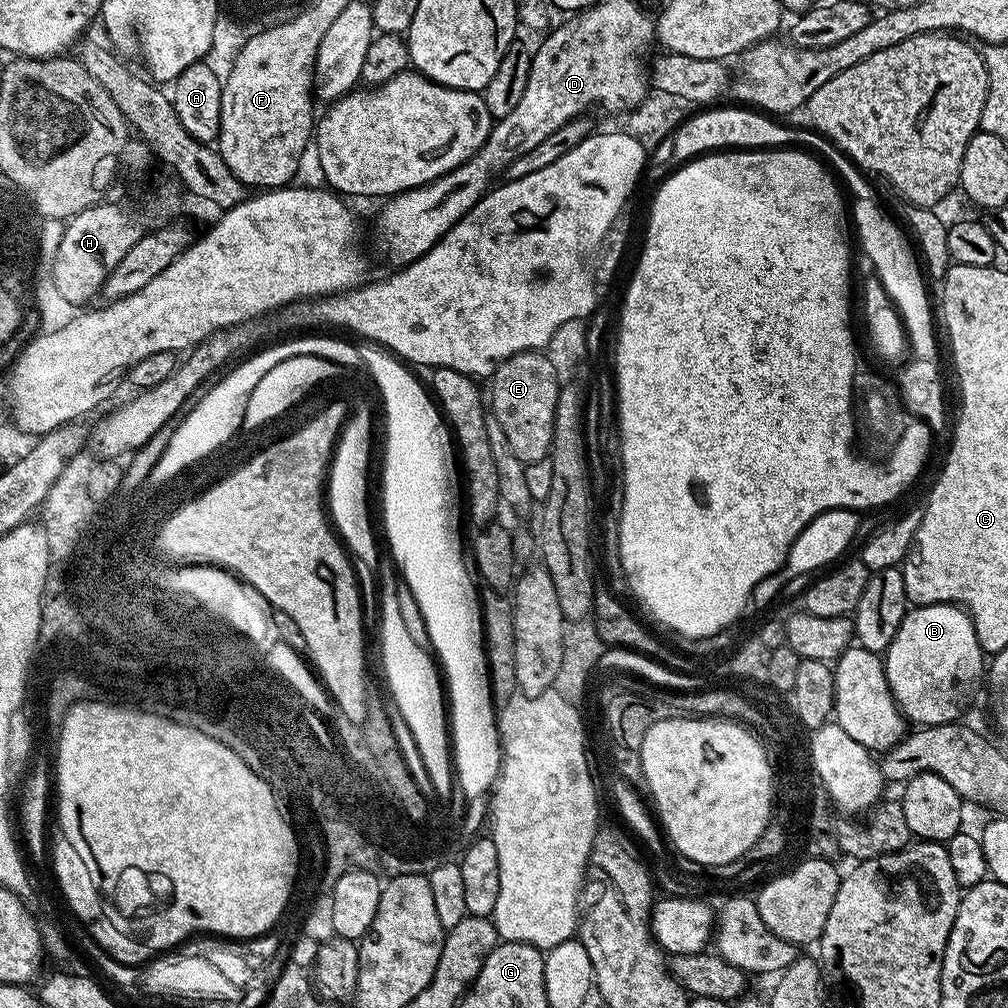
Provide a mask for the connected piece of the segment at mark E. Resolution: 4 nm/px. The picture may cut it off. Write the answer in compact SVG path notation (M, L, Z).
M540 350L519 352L517 356L503 360L492 373L490 383L490 412L502 426L514 454L525 466L549 459L552 435L556 433L556 403L560 401L562 385L545 353Z

